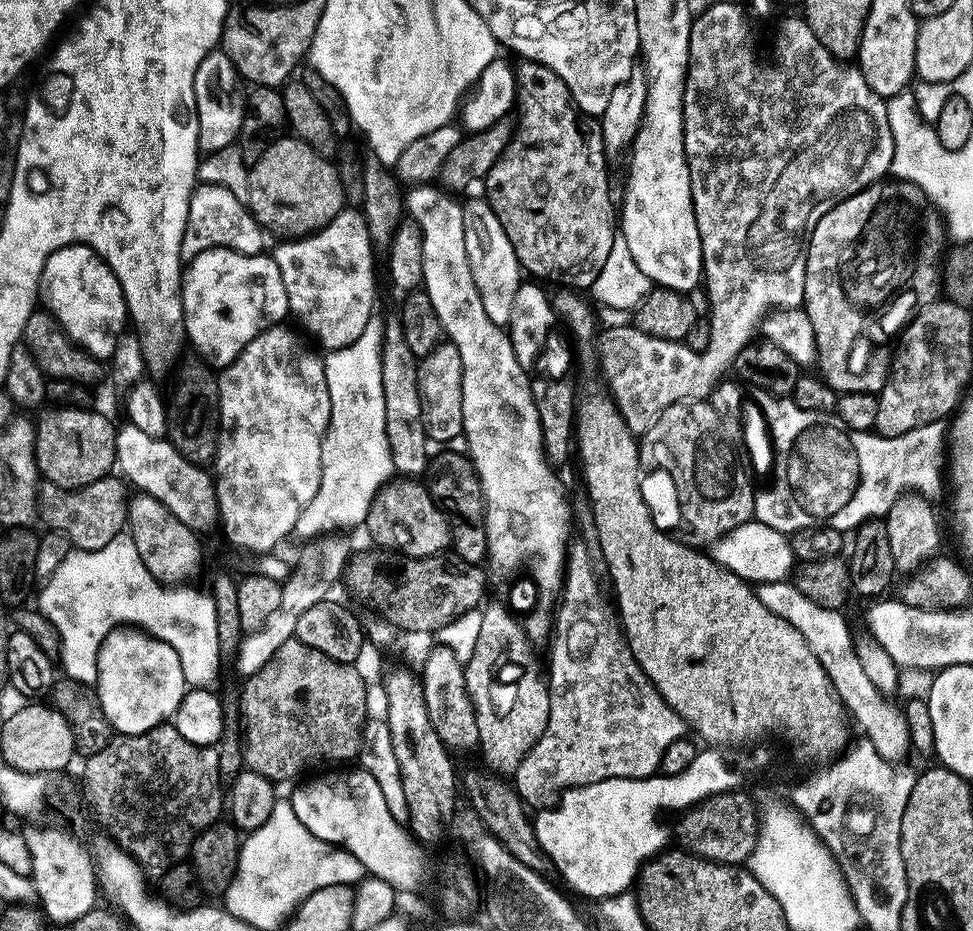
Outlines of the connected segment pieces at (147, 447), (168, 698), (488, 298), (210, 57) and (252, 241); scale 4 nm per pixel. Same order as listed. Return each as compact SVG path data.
M129 422L124 426L125 428L117 427L115 429L116 464L128 475L127 483L129 485L132 483L133 489L158 498L158 502L162 502L162 506L166 506L186 527L196 532L202 531L206 516L214 516L214 518L220 516L216 485L213 477L209 473L209 477L204 473L207 471L203 467L191 464L189 460L182 458L182 454L178 454L178 450L174 450L174 446L169 444L167 439L160 437L159 440L156 434L138 429Z
M118 630L102 642L96 652L94 687L106 718L121 736L137 736L171 721L186 691L176 651L166 642L134 630Z
M491 214L465 215L464 241L470 274L474 278L474 286L478 286L478 298L482 298L482 306L490 322L506 326L510 322L510 312L514 310L514 294L518 294L522 283L522 269L519 258L514 254L514 246L510 238L506 238L502 222L498 222L498 218Z
M213 50L202 58L198 70L194 74L192 99L198 126L198 148L201 153L211 154L231 148L237 143L244 117L245 97L240 96L240 88L236 85L238 73L223 50Z
M200 184L193 188L188 203L180 258L181 261L191 262L198 254L211 248L237 252L243 256L258 256L265 251L264 236L265 229L252 217L247 205L239 197L217 184Z

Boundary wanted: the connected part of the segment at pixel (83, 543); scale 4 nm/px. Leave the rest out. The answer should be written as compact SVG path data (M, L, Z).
M109 474L98 482L81 488L63 488L47 482L41 483L41 488L39 485L34 492L39 523L42 522L46 527L53 528L58 535L65 536L72 543L73 549L93 552L106 546L110 538L125 531L128 516L125 485L118 484L114 477L115 475Z

